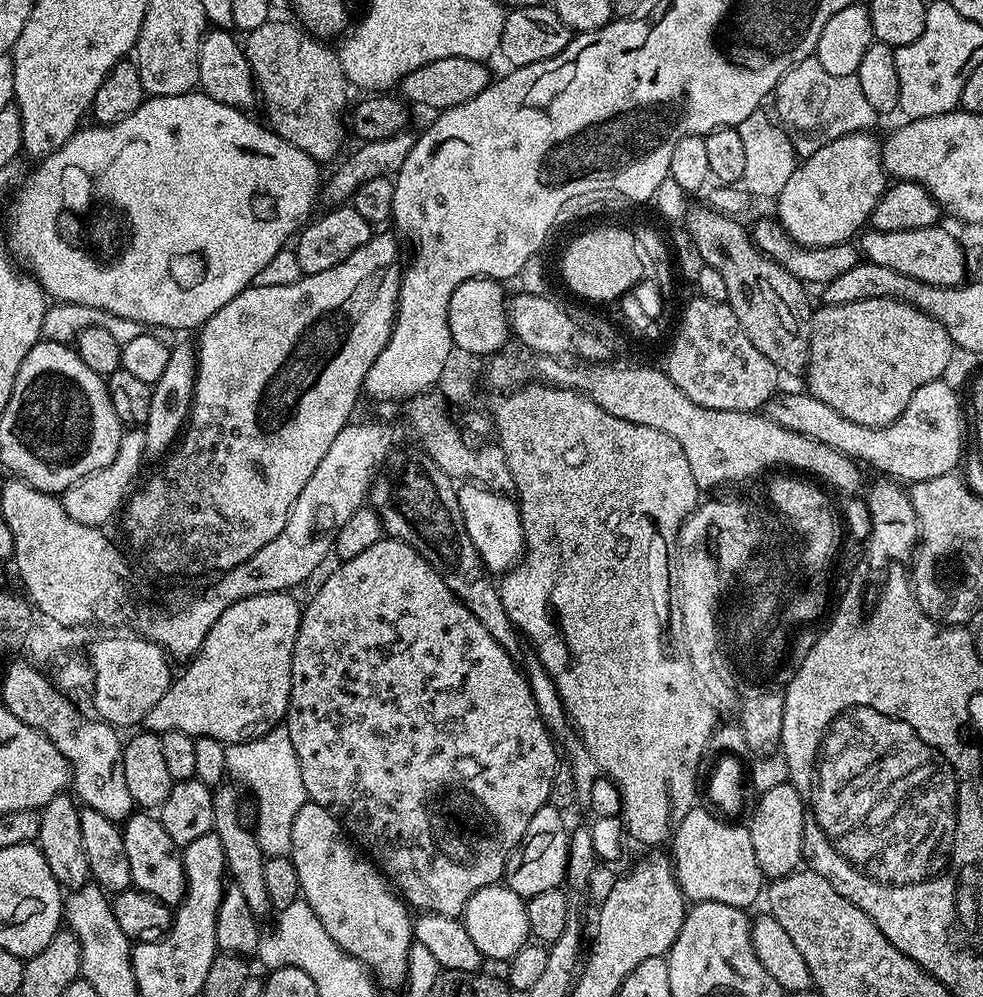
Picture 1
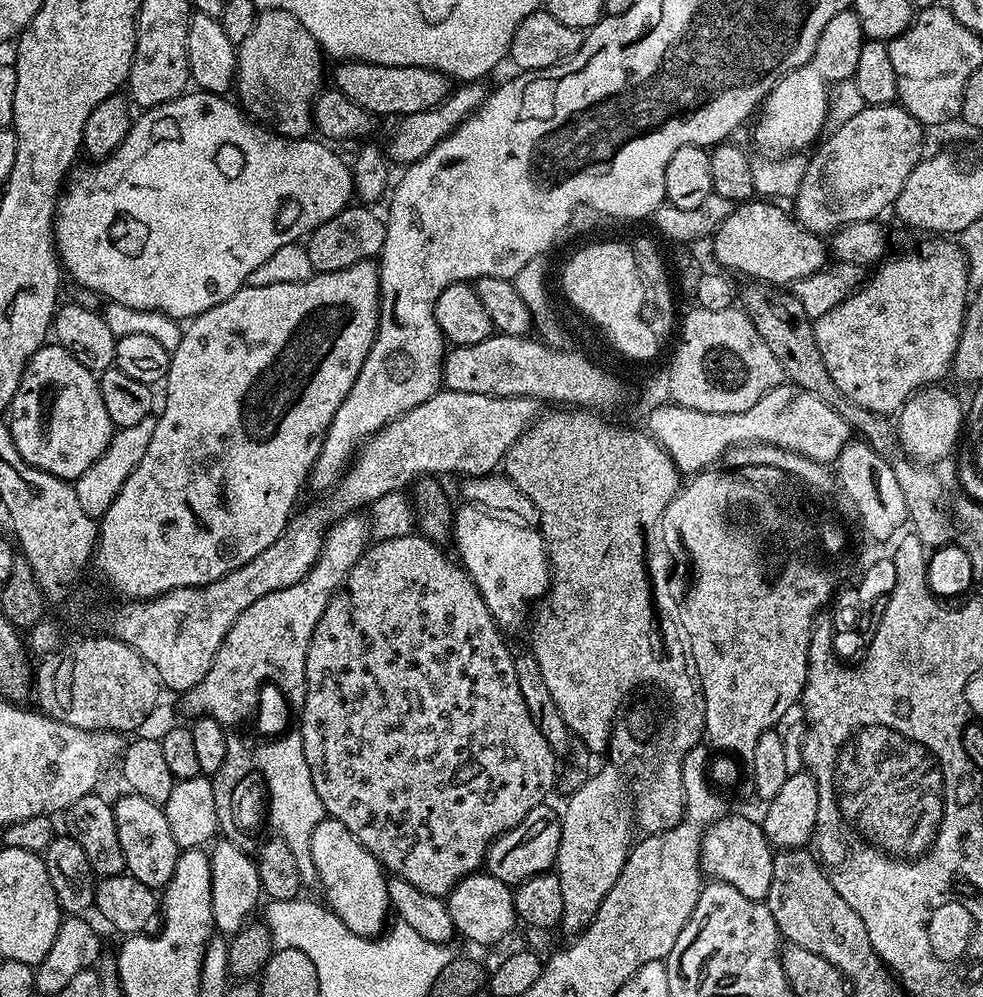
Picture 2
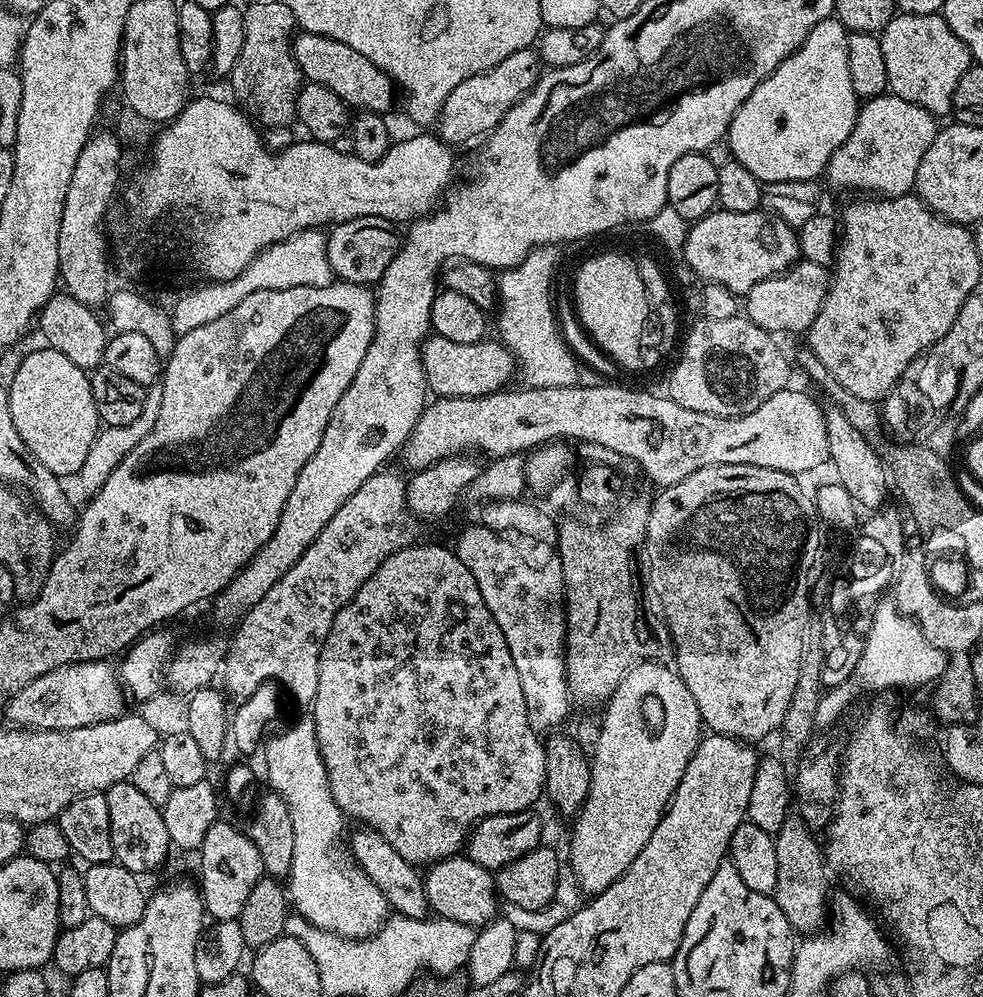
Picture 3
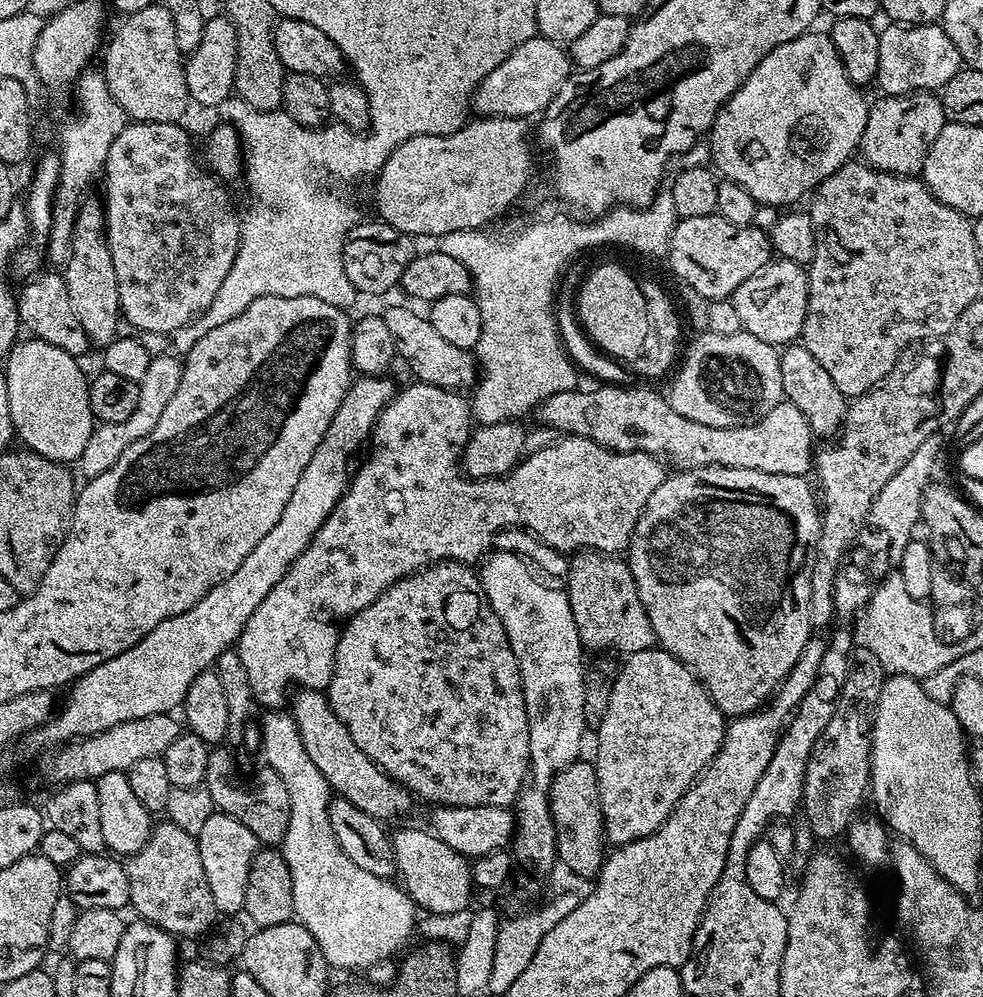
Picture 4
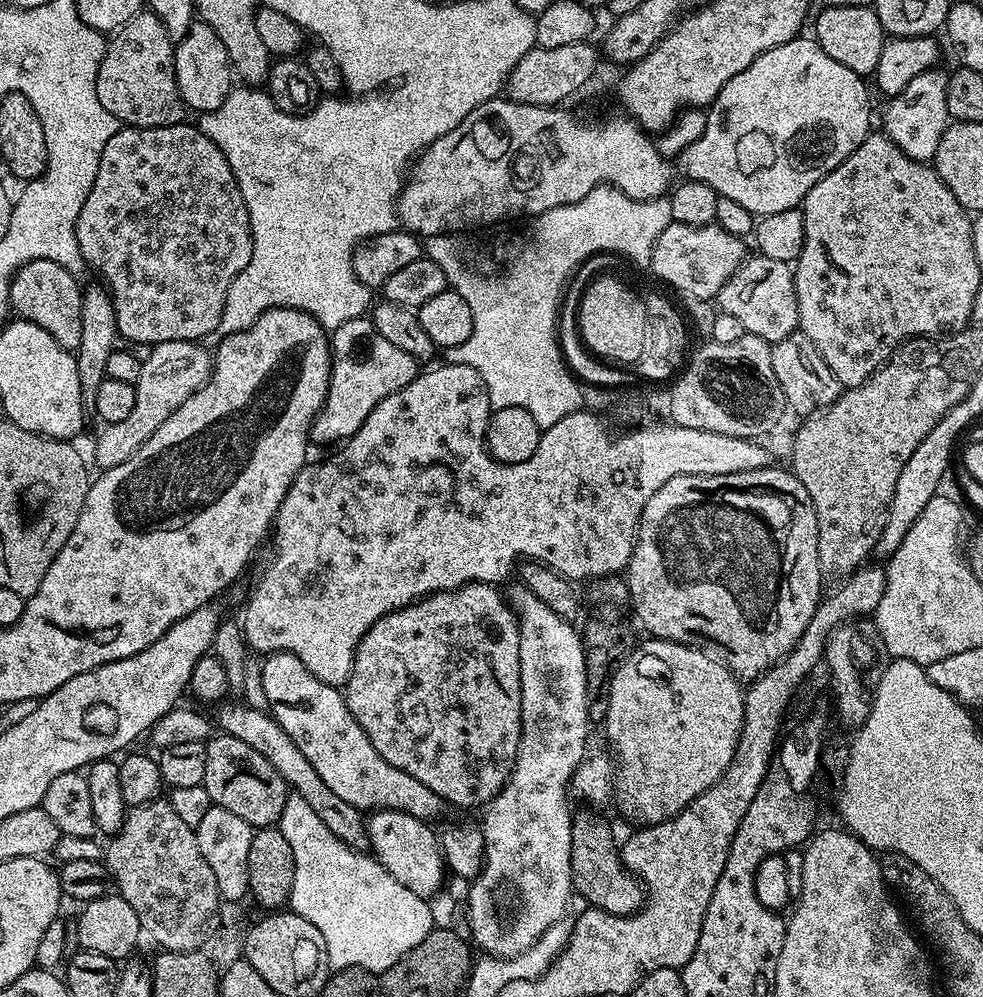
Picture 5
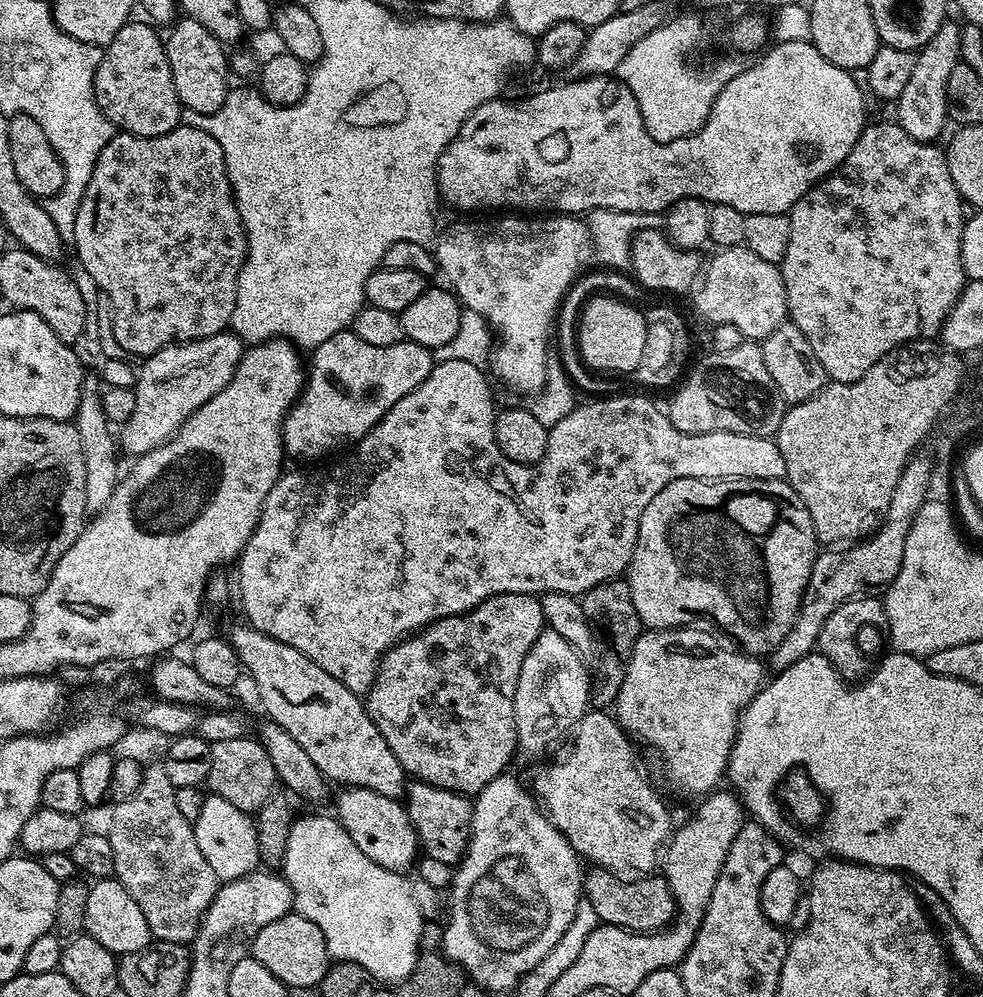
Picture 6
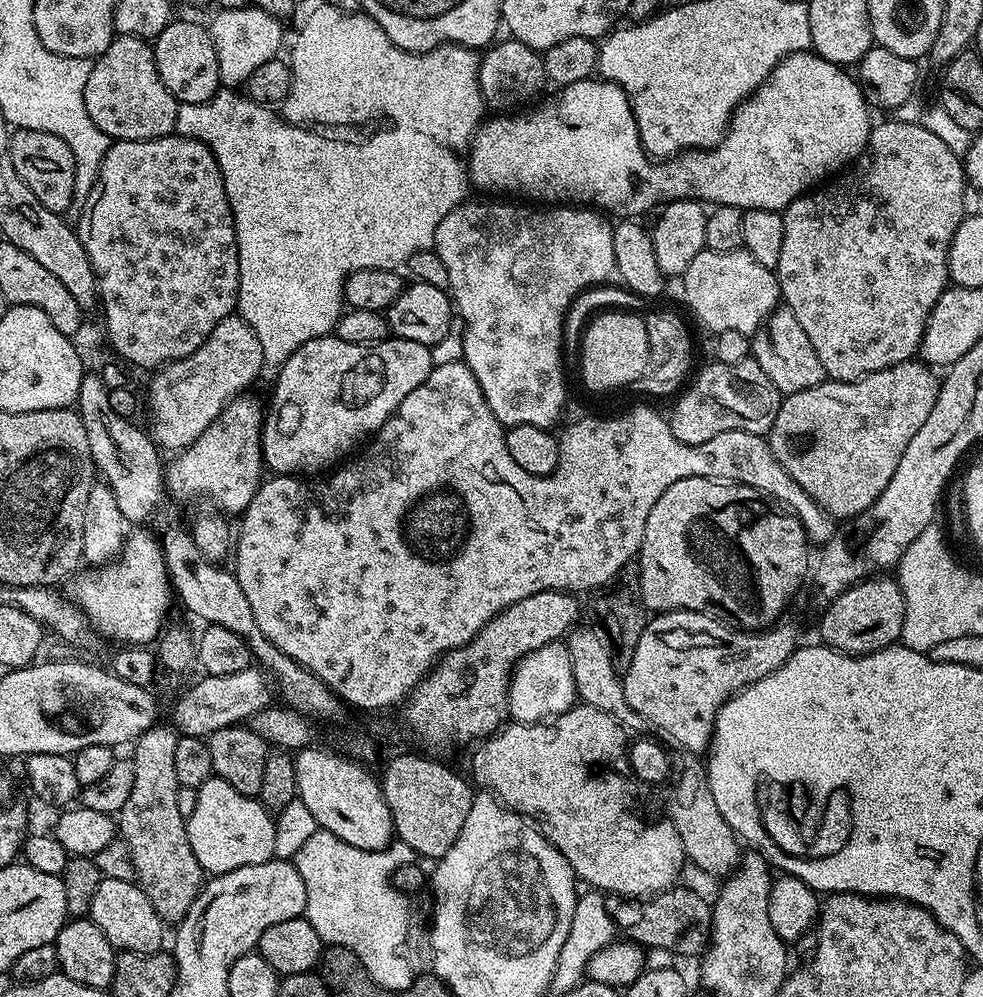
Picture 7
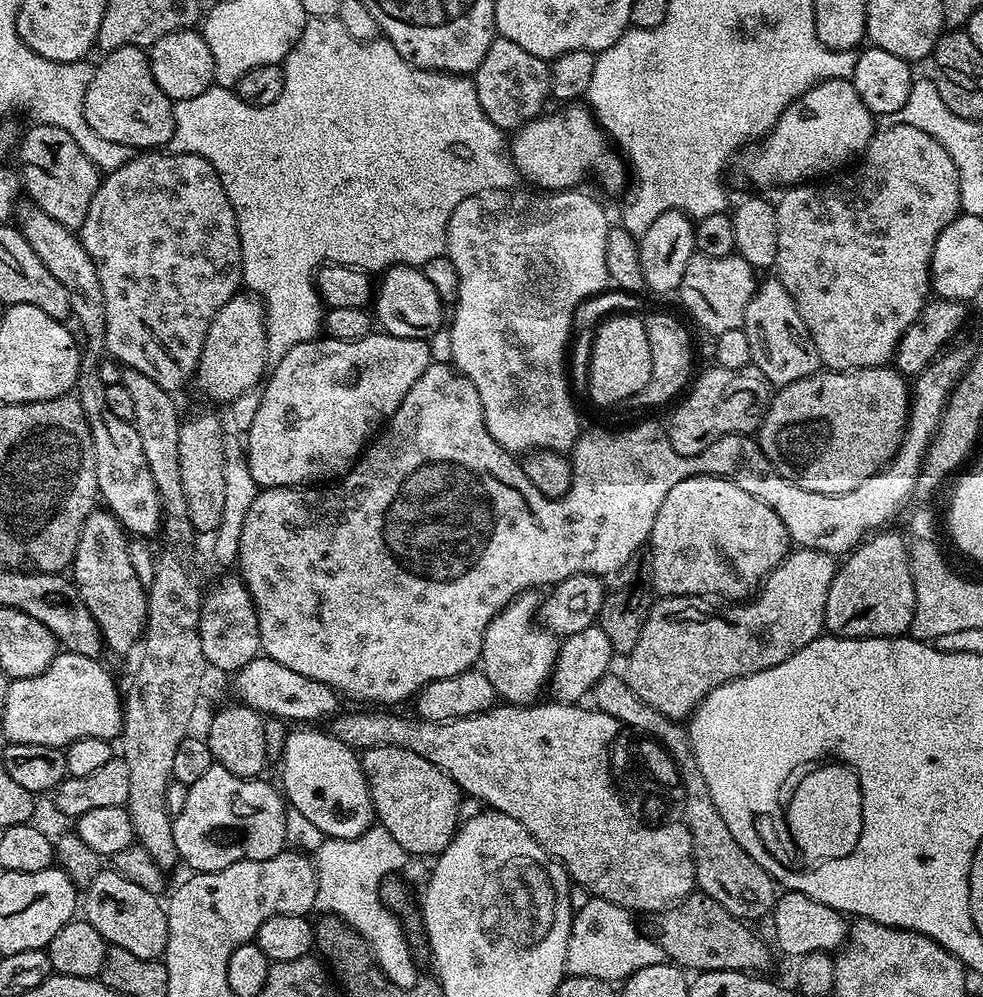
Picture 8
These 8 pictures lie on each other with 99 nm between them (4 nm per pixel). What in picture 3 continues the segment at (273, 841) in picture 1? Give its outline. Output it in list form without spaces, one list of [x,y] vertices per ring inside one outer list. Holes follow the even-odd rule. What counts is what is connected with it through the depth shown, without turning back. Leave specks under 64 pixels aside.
[[[304,718],[268,742],[262,748],[263,758],[269,766],[267,783],[271,791],[284,799],[290,810],[290,822],[294,822],[294,866],[286,877],[291,903],[303,910],[302,915],[315,928],[333,932],[346,940],[372,936],[388,919],[390,909],[378,886],[374,886],[359,868],[340,857],[340,831],[346,820],[330,794],[314,722]],[[323,904],[340,904],[340,908],[320,908]]]

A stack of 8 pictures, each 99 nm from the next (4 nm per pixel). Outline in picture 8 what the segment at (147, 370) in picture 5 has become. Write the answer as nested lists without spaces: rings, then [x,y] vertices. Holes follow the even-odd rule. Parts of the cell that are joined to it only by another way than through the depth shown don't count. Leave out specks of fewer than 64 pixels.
[[[237,294],[222,306],[222,310],[218,310],[218,314],[214,314],[210,322],[200,360],[196,364],[194,384],[212,400],[233,402],[240,395],[251,393],[252,387],[265,379],[267,368],[264,301],[251,294]]]

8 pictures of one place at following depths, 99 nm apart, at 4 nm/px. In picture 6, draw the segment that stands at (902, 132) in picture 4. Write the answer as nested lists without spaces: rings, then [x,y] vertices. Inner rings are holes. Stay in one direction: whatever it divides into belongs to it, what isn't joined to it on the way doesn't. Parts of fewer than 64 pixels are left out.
[[[952,18],[945,19],[944,25],[916,52],[914,70],[906,86],[902,86],[902,94],[895,100],[897,104],[897,121],[918,142],[936,142],[944,132],[944,124],[949,123],[948,99],[946,98],[946,82],[960,59],[961,25],[955,24]]]

